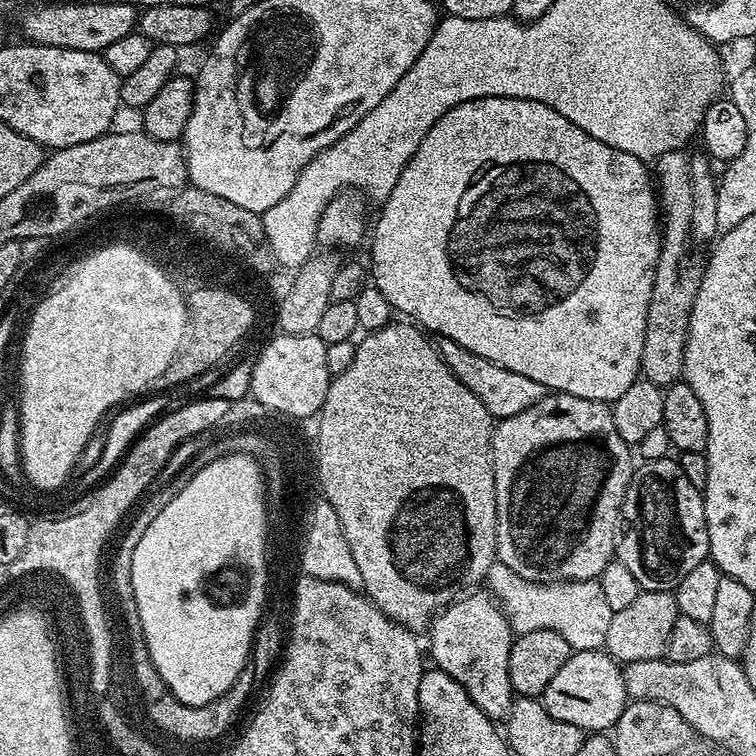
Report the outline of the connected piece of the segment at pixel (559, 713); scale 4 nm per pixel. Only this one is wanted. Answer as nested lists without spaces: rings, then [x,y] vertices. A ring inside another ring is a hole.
[[[573,651],[572,657],[554,674],[542,697],[544,708],[554,718],[583,728],[585,733],[600,734],[615,729],[622,710],[630,703],[624,668],[607,651]],[[608,728],[608,729],[604,729]]]

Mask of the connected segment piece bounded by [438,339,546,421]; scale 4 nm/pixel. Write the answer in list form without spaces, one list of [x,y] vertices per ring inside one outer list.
[[[441,339],[438,351],[446,366],[450,366],[453,374],[460,379],[462,386],[466,386],[466,390],[470,390],[470,394],[474,394],[474,398],[478,398],[478,402],[482,402],[482,406],[486,406],[488,413],[497,421],[510,418],[514,414],[522,414],[522,410],[534,406],[534,402],[538,402],[546,395],[542,382],[534,382],[534,378],[526,378],[526,374],[514,374],[514,370],[506,370],[458,346],[458,342]]]

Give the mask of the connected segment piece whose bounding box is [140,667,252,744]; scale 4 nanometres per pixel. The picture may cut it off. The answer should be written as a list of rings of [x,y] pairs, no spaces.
[[[145,668],[140,674],[142,680],[142,700],[149,718],[164,732],[184,741],[184,744],[208,744],[219,741],[245,709],[245,702],[250,696],[252,682],[247,676],[241,676],[232,684],[231,689],[224,692],[214,702],[210,702],[204,708],[188,708],[178,702],[176,698],[162,682],[157,668]]]

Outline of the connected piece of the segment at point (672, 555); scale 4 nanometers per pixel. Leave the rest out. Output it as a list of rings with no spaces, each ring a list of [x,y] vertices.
[[[675,459],[645,460],[633,471],[632,481],[624,495],[622,527],[618,532],[615,559],[620,560],[634,578],[638,578],[645,592],[672,592],[678,582],[682,582],[682,578],[698,566],[698,562],[709,559],[703,491],[686,479]]]

